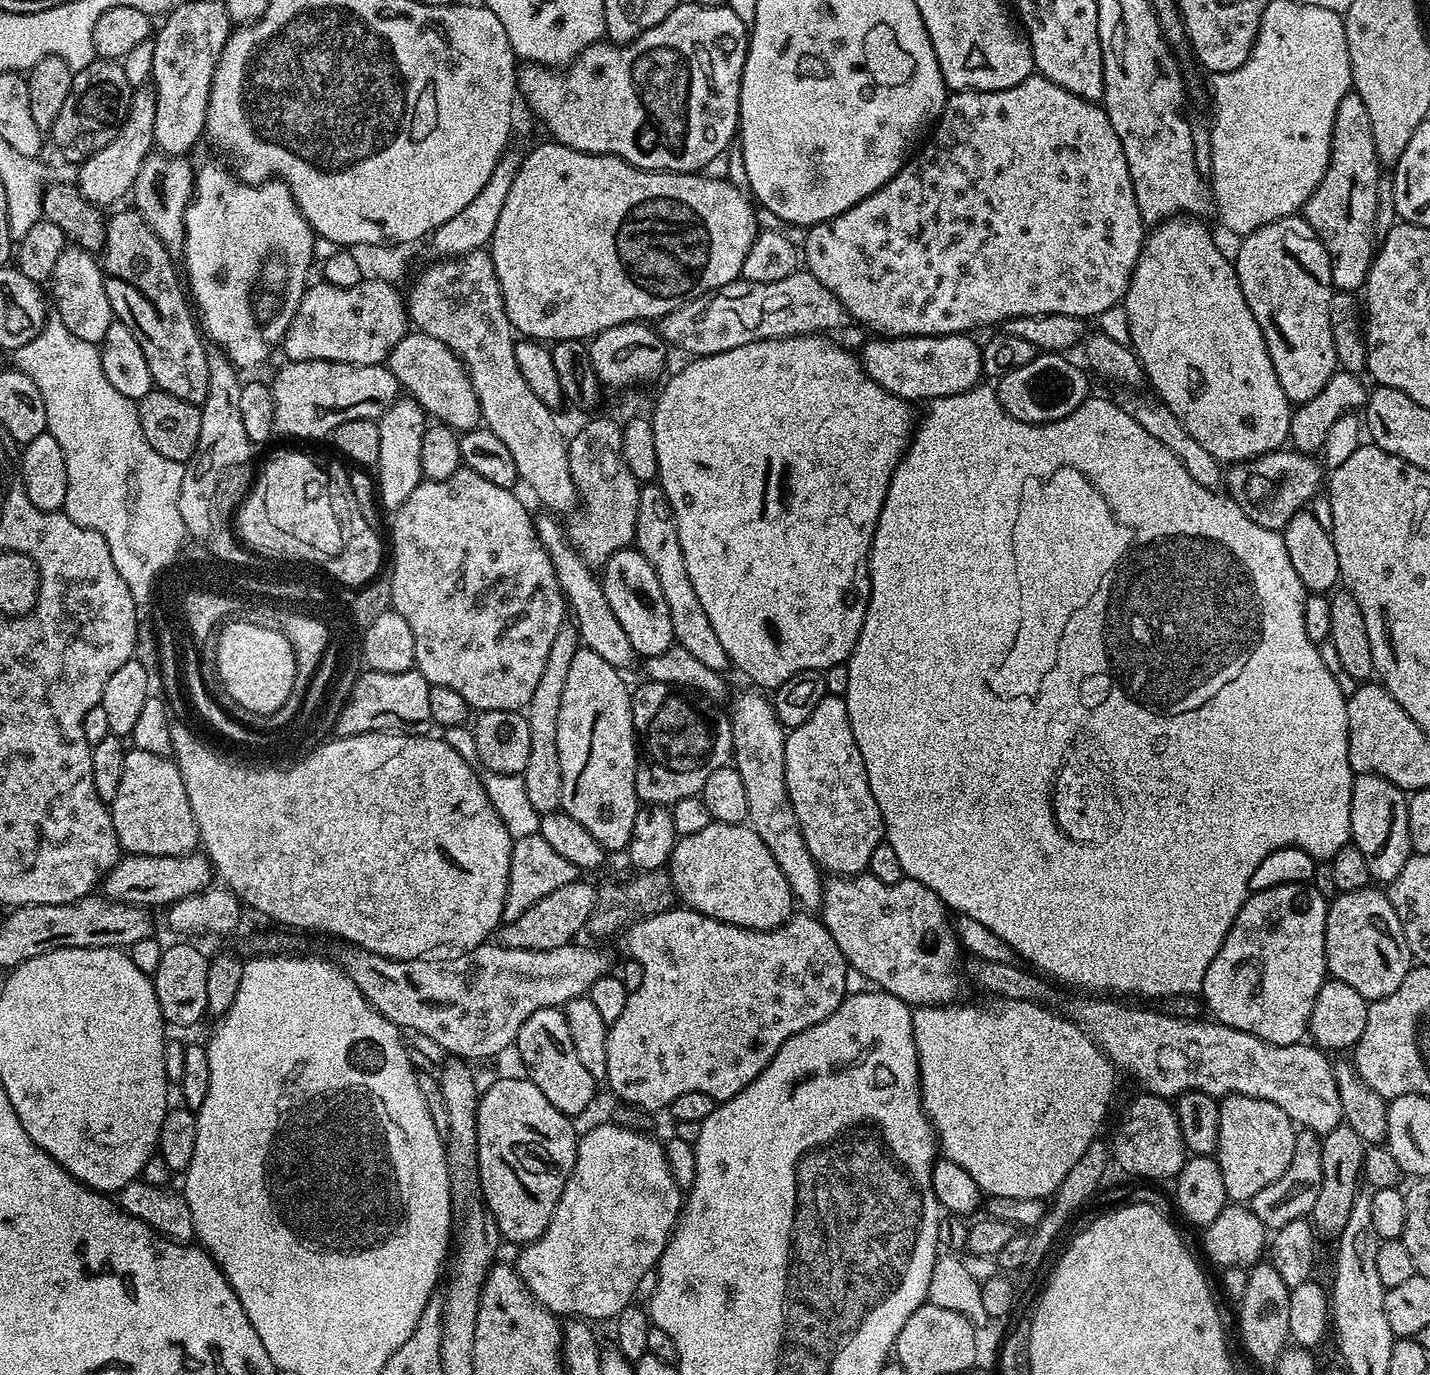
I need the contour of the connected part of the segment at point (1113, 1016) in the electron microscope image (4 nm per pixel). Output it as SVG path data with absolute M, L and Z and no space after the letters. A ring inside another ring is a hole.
M1068 996L1058 1007L1059 1015L1073 1020L1113 1065L1116 1063L1118 1067L1125 1068L1134 1079L1141 1080L1153 1096L1175 1098L1183 1092L1205 1092L1217 1098L1233 1094L1258 1098L1274 1102L1274 1106L1286 1110L1293 1124L1317 1134L1334 1130L1344 1119L1342 1098L1338 1098L1338 1086L1332 1073L1333 1061L1327 1060L1324 1057L1327 1055L1311 1043L1278 1046L1262 1038L1254 1038L1254 1034L1234 1030L1208 1018L1185 1018L1173 1016L1167 1011L1151 1012L1148 1008L1123 1008L1122 1005L1115 1004L1112 1001L1115 999L1112 998L1092 999L1096 1000Z

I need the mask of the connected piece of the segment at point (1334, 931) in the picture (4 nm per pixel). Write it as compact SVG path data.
M1375 887L1339 893L1329 903L1324 935L1324 953L1331 979L1354 986L1369 1002L1394 994L1394 990L1402 986L1402 978L1414 967L1402 922L1387 895Z

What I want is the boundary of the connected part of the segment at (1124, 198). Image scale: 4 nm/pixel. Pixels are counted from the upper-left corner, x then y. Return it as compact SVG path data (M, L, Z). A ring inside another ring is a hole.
M1033 74L1018 82L1018 86L1010 86L1006 90L953 91L944 104L944 113L936 121L931 136L898 170L898 174L890 178L890 182L832 220L812 225L807 229L805 236L808 237L804 244L802 240L802 260L808 263L805 264L807 271L818 278L818 282L822 282L822 286L826 286L826 290L838 298L838 302L842 302L853 321L873 328L876 331L873 333L884 338L959 336L971 333L971 328L984 328L987 324L1000 326L1004 321L1019 316L1066 314L1098 318L1102 310L1110 310L1110 306L1123 301L1140 251L1144 249L1146 225L1134 198L1134 186L1122 142L1118 142L1118 134L1114 134L1114 126L1110 126L1110 118L1099 103L1078 98L1046 77Z

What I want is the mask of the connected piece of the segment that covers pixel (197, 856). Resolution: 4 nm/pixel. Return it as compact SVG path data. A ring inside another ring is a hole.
M199 851L191 852L188 856L134 856L121 855L119 863L115 864L102 881L102 892L107 899L117 900L119 904L137 904L139 908L149 910L163 909L165 906L176 904L182 898L193 896L204 891L214 880L214 869L207 856Z

